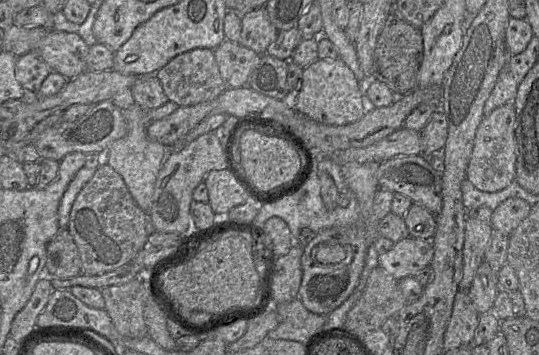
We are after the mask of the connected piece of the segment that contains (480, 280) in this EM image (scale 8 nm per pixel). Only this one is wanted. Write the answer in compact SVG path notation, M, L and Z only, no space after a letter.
M483 261L468 289L470 299L479 314L492 311L498 292L498 272Z

